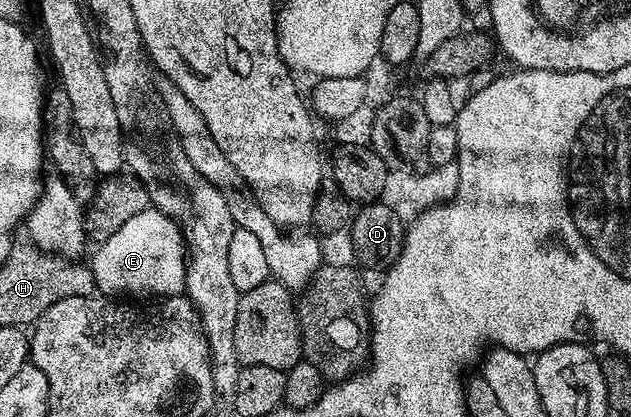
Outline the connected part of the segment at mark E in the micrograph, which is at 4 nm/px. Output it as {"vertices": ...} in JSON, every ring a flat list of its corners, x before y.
{"vertices":[[149,208,143,210,138,216,126,220,114,236,110,236,95,247,96,255,90,259,92,275,96,281,96,289,104,296,124,296,120,294,160,294,156,296,180,296,185,293,184,281,188,271,188,259,184,236,180,232,175,220,167,218,161,210]]}

